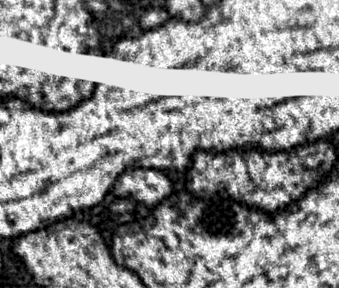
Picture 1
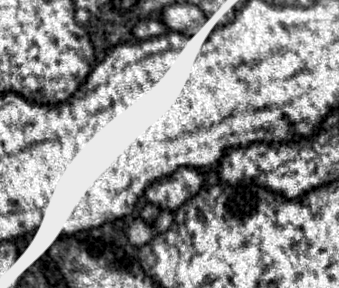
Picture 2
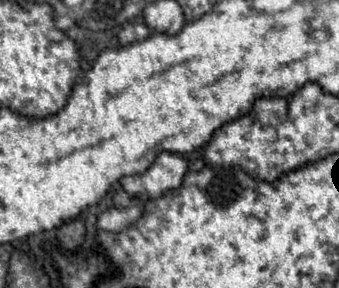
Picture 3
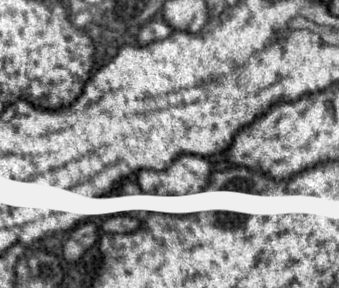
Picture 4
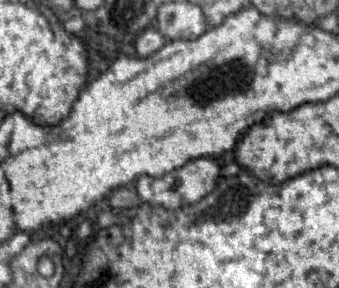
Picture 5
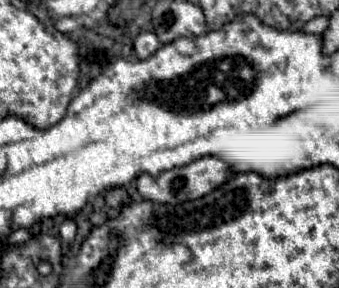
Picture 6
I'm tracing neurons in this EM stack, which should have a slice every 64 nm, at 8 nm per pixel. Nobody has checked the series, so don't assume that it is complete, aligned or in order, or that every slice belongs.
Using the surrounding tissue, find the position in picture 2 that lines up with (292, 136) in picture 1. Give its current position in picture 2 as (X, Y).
(317, 128)

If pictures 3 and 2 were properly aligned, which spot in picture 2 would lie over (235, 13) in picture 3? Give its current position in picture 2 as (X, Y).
(262, 26)

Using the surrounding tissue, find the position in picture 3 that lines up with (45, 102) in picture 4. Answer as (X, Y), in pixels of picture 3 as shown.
(27, 113)

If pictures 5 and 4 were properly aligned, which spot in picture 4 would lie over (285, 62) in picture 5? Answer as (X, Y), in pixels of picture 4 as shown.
(286, 51)

